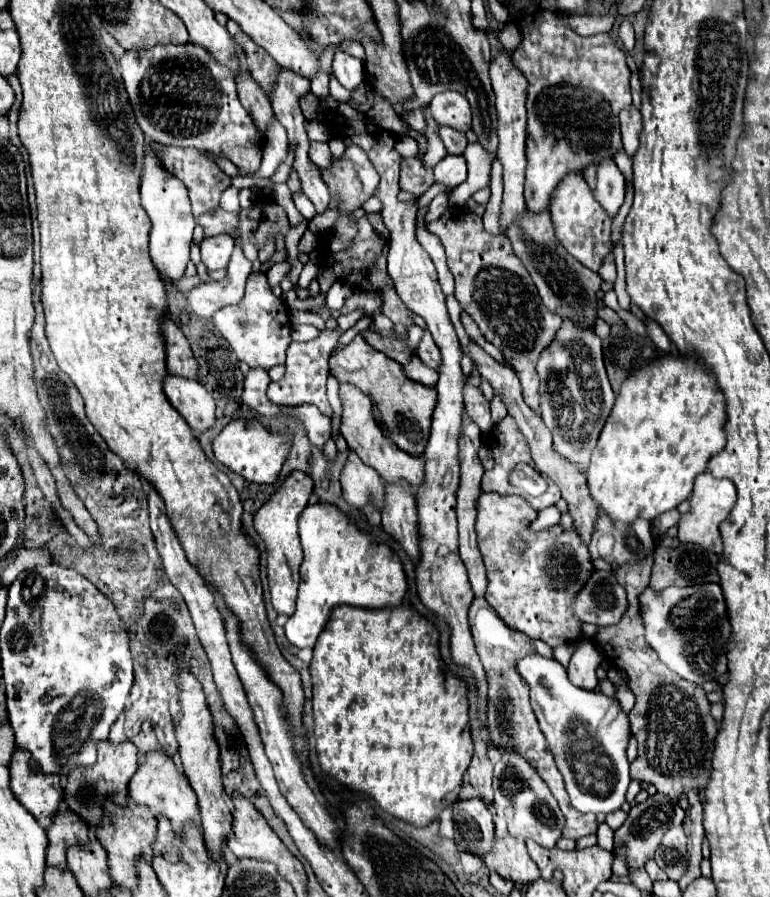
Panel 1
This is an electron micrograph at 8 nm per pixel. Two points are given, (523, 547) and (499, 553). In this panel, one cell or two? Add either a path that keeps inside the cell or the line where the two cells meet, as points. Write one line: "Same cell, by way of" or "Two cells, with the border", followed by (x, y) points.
Same cell, by way of (499, 552)

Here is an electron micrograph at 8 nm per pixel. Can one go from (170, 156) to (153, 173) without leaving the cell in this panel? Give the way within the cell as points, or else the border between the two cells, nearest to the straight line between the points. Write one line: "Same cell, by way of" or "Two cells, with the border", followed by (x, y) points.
Two cells, with the border (148, 147), (151, 150), (157, 151), (157, 154), (160, 156), (161, 166), (170, 175), (177, 176), (188, 190), (188, 195)

